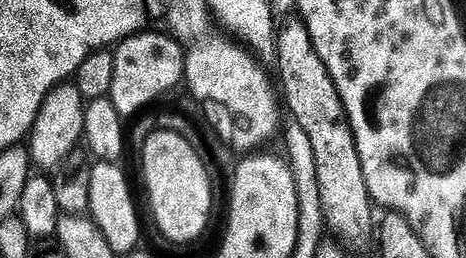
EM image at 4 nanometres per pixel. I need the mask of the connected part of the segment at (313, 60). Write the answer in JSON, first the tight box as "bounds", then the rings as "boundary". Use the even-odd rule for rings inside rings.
{"bounds":[274,17,373,239],"boundary":[[[294,17],[280,26],[275,40],[274,58],[279,59],[279,79],[283,82],[281,99],[291,110],[298,130],[313,145],[313,157],[317,161],[317,181],[321,189],[321,205],[324,218],[343,235],[359,239],[371,227],[373,200],[367,192],[365,173],[361,165],[351,121],[335,88],[333,77],[321,61],[311,40],[311,34],[302,18]]]}

